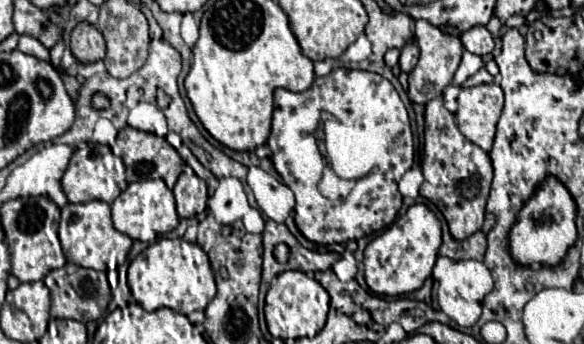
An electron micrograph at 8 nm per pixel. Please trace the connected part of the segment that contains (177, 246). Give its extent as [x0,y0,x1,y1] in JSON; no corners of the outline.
[128,238,216,315]

